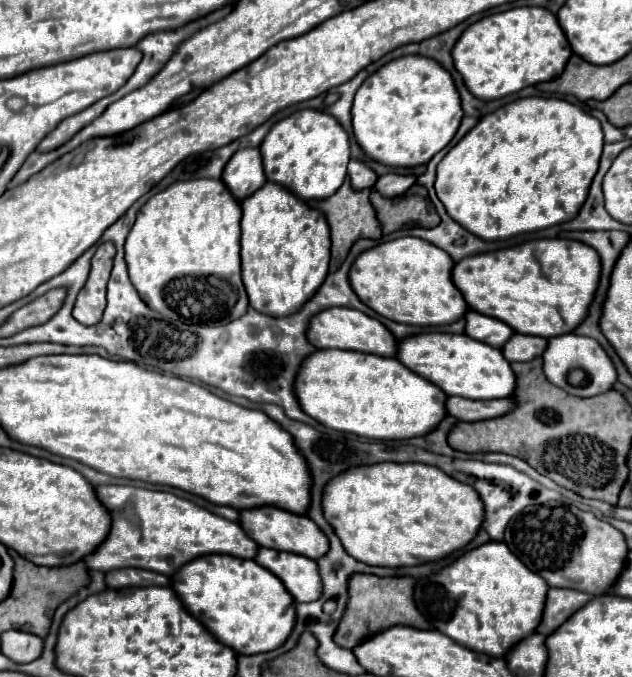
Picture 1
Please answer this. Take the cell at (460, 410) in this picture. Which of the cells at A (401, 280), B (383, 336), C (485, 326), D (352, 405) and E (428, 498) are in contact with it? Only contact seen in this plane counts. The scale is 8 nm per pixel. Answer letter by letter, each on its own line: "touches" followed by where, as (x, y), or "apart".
A: apart
B: apart
C: apart
D: touches (445, 407)
E: apart

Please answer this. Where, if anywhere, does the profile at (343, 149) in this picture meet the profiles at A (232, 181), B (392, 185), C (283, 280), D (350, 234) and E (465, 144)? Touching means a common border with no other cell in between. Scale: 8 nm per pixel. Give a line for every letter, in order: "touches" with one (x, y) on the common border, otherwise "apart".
A: touches (262, 162)
B: apart
C: touches (287, 190)
D: touches (335, 191)
E: apart

